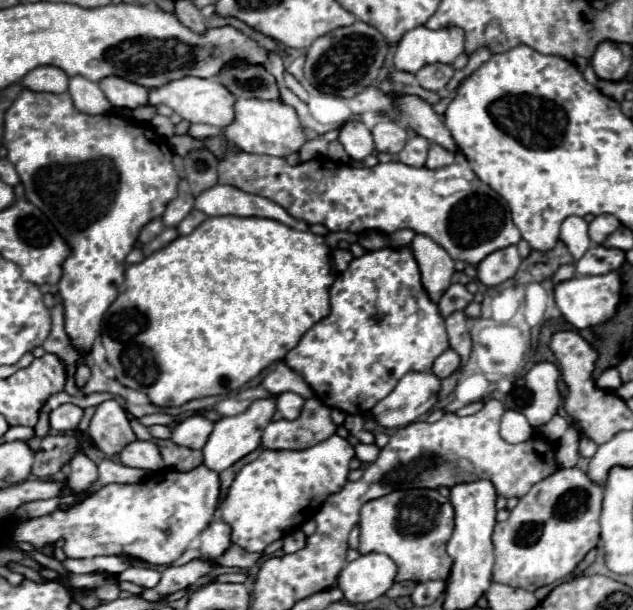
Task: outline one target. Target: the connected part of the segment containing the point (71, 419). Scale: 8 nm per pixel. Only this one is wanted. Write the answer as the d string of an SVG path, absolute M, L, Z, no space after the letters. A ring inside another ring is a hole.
M62 404L56 410L50 412L50 426L54 432L60 434L70 434L78 430L78 424L82 420L84 410L76 404Z

